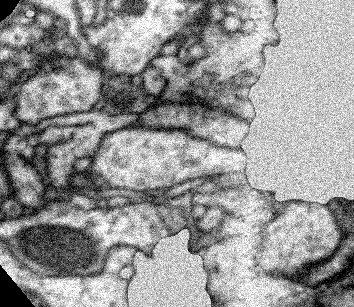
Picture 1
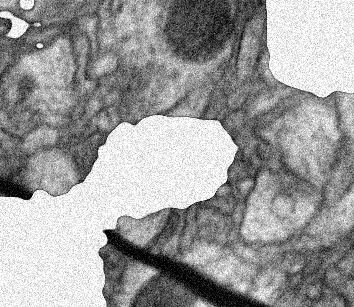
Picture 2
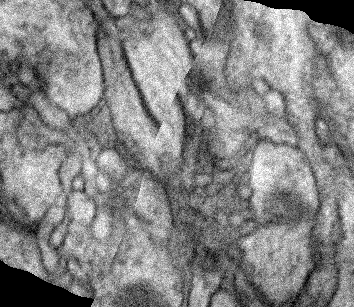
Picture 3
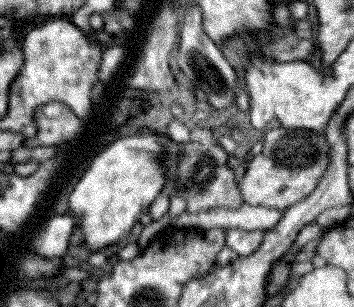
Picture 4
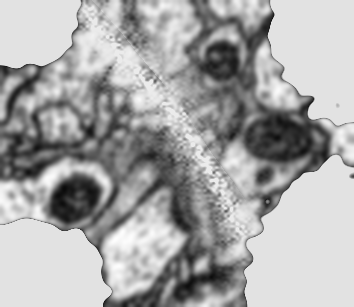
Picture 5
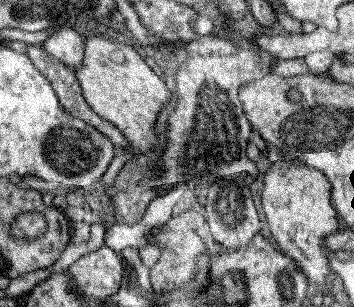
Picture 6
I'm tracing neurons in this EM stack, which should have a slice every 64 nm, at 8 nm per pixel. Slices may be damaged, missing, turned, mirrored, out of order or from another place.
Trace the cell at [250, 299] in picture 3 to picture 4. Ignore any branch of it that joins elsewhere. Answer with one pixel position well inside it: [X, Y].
[295, 50]

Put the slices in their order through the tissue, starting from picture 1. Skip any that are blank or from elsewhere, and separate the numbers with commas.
1, 2, 3, 4, 5, 6

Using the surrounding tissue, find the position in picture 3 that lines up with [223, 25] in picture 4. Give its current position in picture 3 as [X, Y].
[227, 306]

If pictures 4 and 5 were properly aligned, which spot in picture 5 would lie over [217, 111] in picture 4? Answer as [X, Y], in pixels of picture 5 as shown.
[219, 87]

